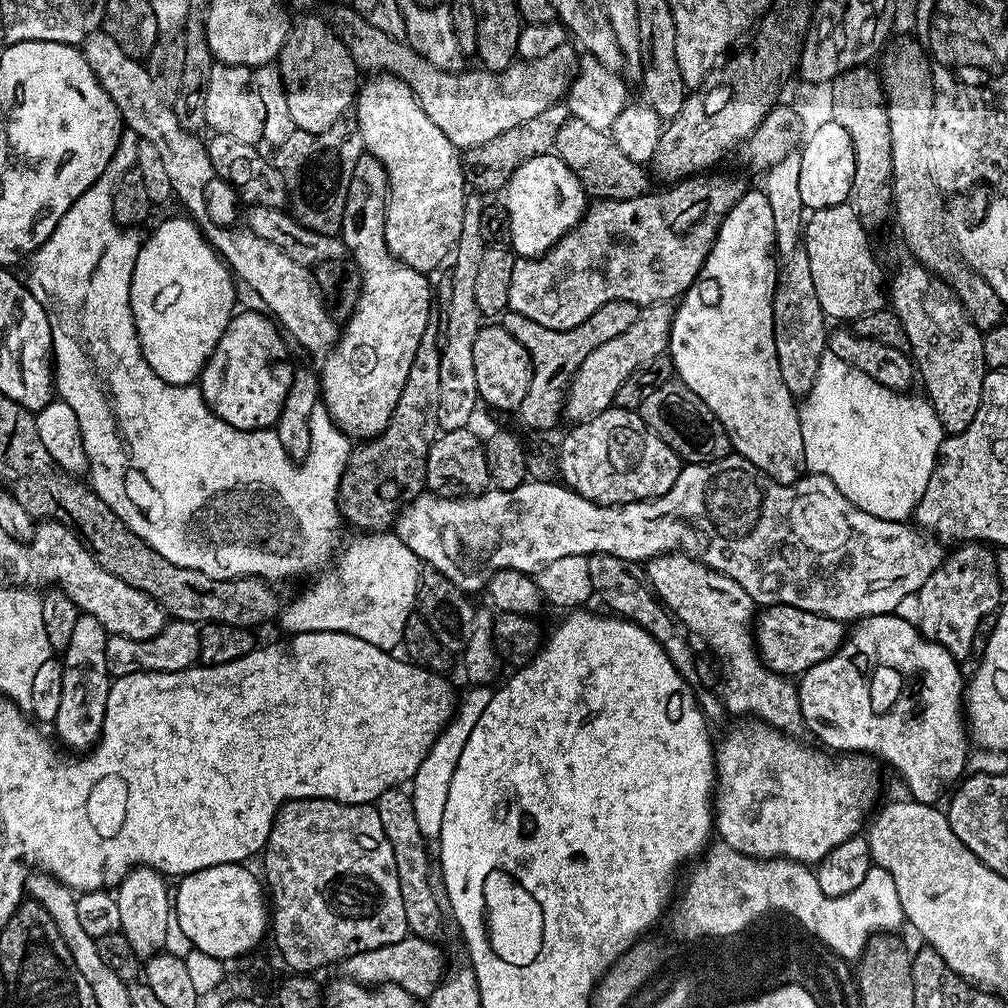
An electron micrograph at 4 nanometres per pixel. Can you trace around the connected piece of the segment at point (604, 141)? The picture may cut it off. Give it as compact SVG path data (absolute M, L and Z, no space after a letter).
M569 118L558 131L554 152L575 174L585 193L596 200L638 198L649 191L649 169L638 162L630 162L630 158L614 146L608 132L594 130L594 126L586 126L586 122Z

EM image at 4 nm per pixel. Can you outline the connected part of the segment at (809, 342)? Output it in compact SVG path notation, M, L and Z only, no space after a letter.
M802 248L793 251L781 265L772 296L772 321L782 382L794 398L803 398L814 384L818 362L827 349L828 320L815 293L810 260Z

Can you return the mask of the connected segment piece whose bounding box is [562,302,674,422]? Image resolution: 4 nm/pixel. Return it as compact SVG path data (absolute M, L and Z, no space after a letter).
M668 302L643 305L637 311L634 322L630 322L630 326L626 326L622 334L590 350L590 354L586 354L582 366L578 366L568 384L567 393L562 401L563 419L572 420L568 422L588 420L613 407L618 386L622 386L622 382L626 382L630 374L657 363L667 353L673 311L673 305Z

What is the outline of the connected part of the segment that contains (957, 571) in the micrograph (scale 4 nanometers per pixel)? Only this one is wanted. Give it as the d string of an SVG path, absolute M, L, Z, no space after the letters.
M964 542L945 555L919 592L919 631L927 640L940 644L954 657L973 655L974 632L984 615L995 613L1002 603L1002 585L996 577L996 561L987 547L976 542Z

